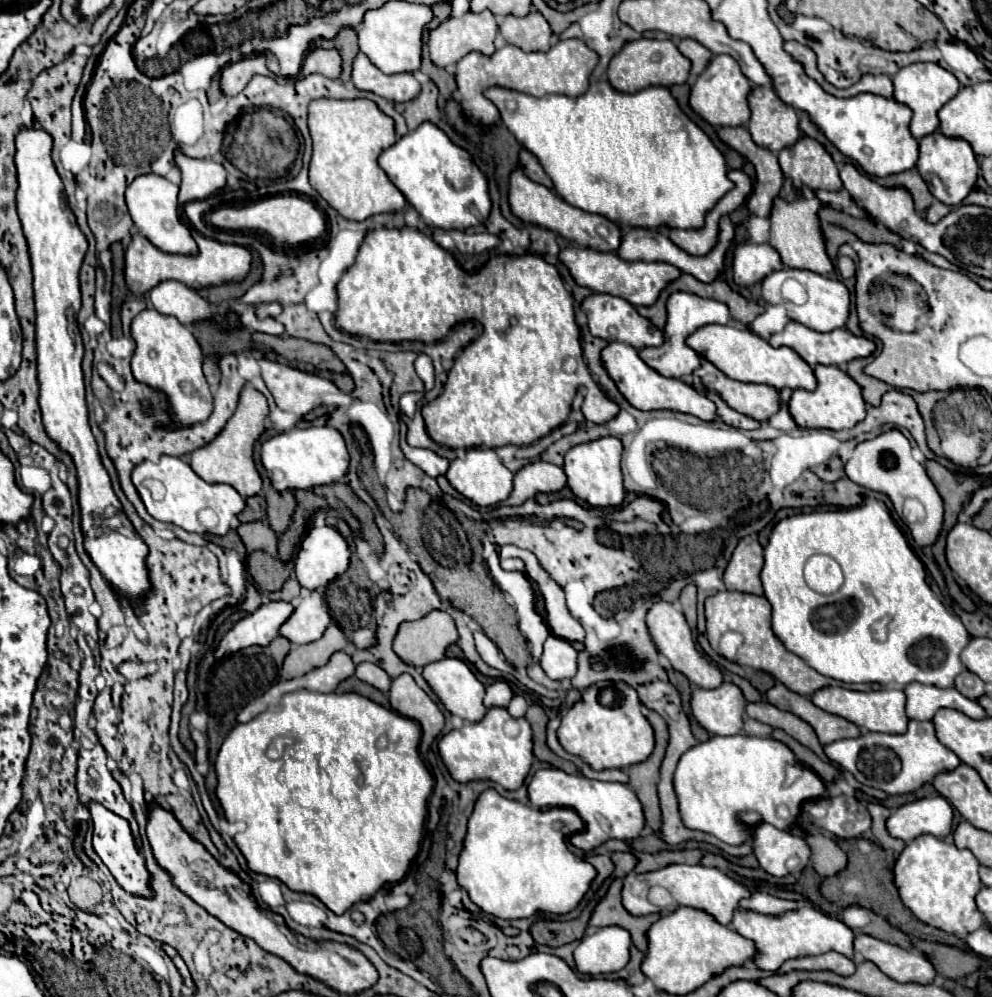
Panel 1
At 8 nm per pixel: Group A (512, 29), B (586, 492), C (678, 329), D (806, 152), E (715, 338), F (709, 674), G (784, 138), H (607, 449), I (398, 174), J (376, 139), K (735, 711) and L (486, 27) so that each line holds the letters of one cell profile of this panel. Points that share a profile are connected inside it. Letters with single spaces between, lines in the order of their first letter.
A
B H
C
D
E
F
G
I
J
K
L

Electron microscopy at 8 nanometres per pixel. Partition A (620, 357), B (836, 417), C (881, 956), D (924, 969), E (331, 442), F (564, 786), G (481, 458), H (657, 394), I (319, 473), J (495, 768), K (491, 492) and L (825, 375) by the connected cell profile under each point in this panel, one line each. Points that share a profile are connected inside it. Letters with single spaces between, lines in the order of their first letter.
A H
B L
C D
E I
F
G K
J

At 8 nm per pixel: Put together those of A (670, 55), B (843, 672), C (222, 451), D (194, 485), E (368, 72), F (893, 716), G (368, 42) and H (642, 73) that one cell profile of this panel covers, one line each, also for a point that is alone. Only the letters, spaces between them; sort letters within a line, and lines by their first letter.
A H
B
C
D
E
F
G

